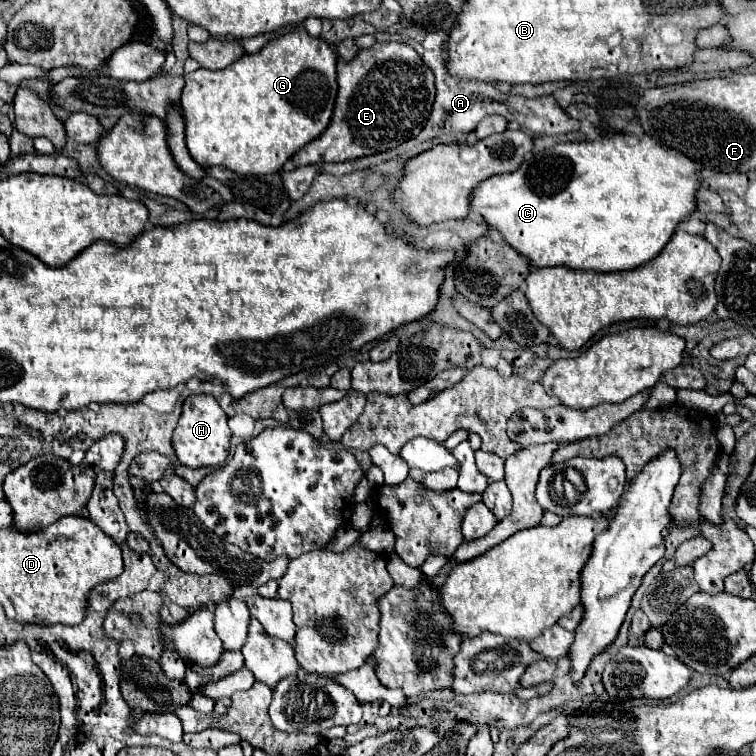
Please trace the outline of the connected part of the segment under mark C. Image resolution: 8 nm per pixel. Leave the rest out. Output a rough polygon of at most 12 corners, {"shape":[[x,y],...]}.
{"shape":[[653,137],[557,143],[471,211],[533,267],[625,271],[695,209]]}

